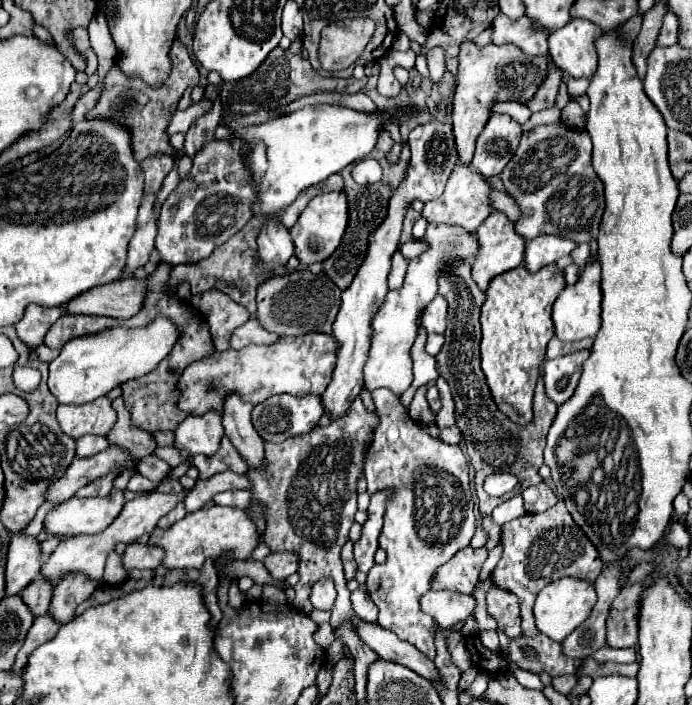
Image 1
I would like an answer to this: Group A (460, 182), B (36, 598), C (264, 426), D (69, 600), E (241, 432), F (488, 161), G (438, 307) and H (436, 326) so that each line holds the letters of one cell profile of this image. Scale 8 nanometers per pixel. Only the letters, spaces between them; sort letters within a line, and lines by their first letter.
A
B
C
D
E
F
G H

